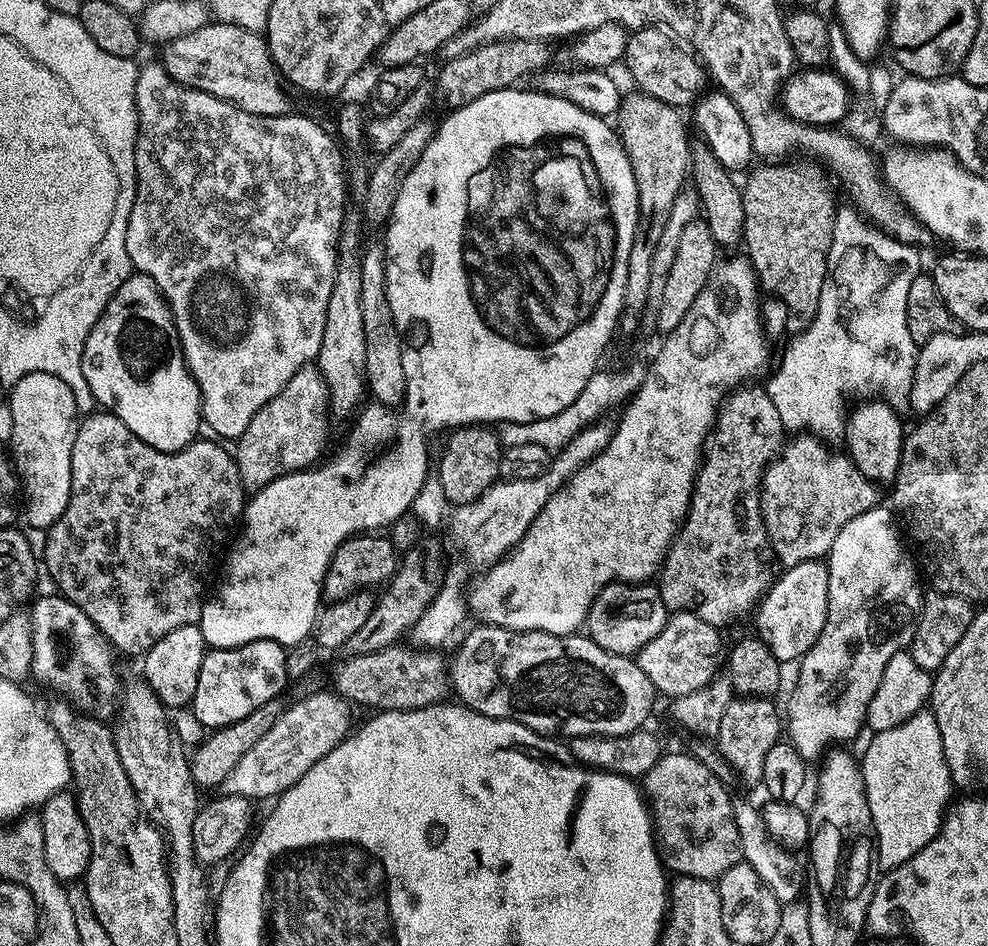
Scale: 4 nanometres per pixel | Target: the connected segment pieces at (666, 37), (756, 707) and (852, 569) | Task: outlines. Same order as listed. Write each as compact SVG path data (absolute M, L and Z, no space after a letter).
M654 27L642 28L633 31L627 37L622 64L628 67L632 80L639 91L648 96L653 96L663 104L681 106L691 105L701 95L706 72L695 55L672 56L672 44L674 40L667 31Z
M740 696L733 698L722 714L718 734L714 737L720 752L730 762L741 781L759 785L764 779L766 754L782 736L782 712L776 709L775 699L766 696Z
M888 506L850 518L838 530L827 557L830 618L822 626L818 642L799 661L796 689L788 700L788 712L786 708L787 739L806 762L819 761L833 746L854 739L860 727L865 727L870 698L882 682L886 662L905 651L916 633L922 576L897 525L888 524L891 520L894 512Z

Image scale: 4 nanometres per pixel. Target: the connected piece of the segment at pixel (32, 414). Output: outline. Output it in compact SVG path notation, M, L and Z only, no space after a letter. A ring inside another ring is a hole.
M35 372L26 374L10 389L12 400L7 401L12 426L12 438L10 441L10 456L14 461L14 472L22 485L22 500L28 505L23 505L22 516L28 519L28 528L42 528L47 530L51 524L62 518L62 510L66 510L70 498L70 462L74 450L74 438L78 427L78 409L76 399L62 382L54 374Z

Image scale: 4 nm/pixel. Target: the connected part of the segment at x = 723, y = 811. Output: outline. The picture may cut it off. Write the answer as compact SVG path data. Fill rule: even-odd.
M665 751L650 766L650 770L642 777L642 792L650 809L656 847L660 859L669 873L676 876L693 876L703 880L719 881L730 866L741 863L738 827L735 826L735 810L733 797L728 797L729 785L718 782L698 758L694 758L691 751L668 752Z

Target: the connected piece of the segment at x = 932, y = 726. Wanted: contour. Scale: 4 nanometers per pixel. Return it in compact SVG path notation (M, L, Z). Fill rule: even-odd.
M920 709L906 722L871 738L860 758L864 793L870 808L877 865L883 871L892 871L936 838L954 785L945 766L937 720L929 709Z

